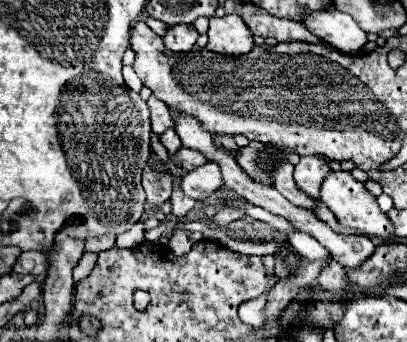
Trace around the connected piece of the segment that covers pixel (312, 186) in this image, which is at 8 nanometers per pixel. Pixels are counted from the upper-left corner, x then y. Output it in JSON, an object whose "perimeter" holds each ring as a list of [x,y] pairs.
{"perimeter":[[[305,156],[295,166],[295,182],[303,192],[319,198],[319,188],[329,172],[331,168],[325,156]]]}

